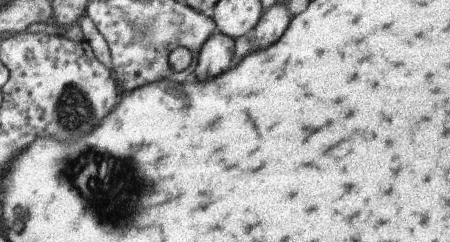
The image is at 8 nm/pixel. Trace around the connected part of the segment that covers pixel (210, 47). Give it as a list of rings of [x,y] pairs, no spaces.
[[[215,32],[199,51],[195,76],[199,80],[211,80],[233,66],[233,42],[231,37]]]

